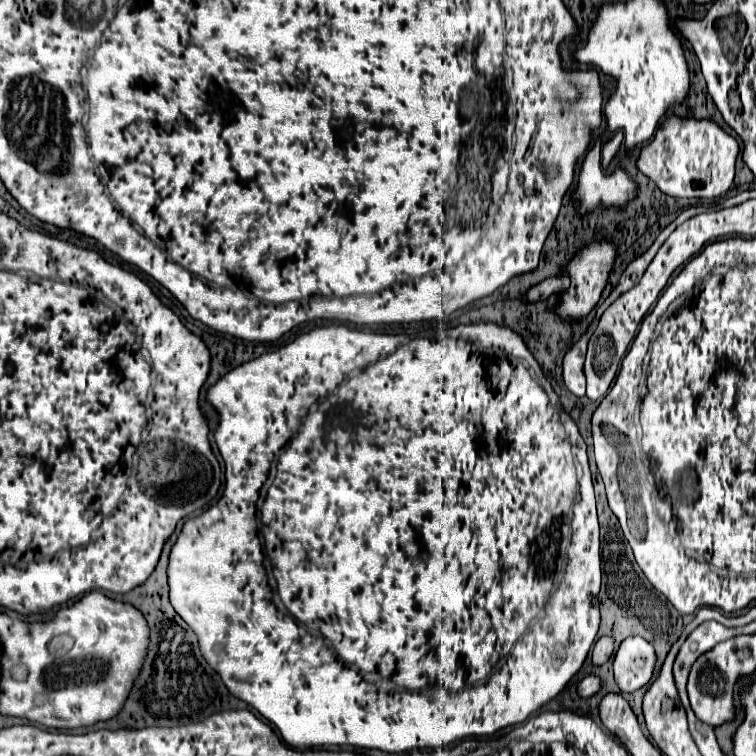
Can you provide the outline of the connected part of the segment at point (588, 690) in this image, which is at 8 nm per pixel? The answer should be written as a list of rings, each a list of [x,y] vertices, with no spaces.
[[[587,676],[579,682],[579,696],[591,698],[601,690],[601,686],[603,686],[603,680],[599,676]]]

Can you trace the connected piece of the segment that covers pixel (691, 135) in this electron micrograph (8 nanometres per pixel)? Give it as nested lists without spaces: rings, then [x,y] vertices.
[[[673,116],[659,128],[657,144],[643,146],[637,168],[669,196],[715,199],[733,184],[737,154],[737,140],[723,132],[713,120],[681,120]]]

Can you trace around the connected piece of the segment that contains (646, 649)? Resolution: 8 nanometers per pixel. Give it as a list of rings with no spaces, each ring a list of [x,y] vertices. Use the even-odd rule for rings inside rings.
[[[641,636],[623,640],[615,654],[615,682],[623,692],[635,692],[651,682],[657,654],[655,648]]]

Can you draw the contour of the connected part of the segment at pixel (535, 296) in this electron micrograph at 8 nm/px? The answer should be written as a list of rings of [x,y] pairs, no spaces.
[[[553,276],[553,278],[547,278],[541,284],[533,286],[527,292],[527,300],[547,300],[551,294],[565,290],[565,288],[569,288],[569,276]]]

